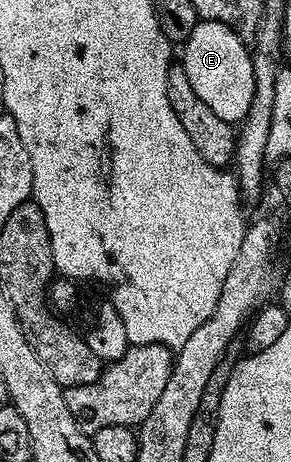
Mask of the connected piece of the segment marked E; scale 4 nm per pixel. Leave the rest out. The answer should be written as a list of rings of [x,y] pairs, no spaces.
[[[197,19],[194,30],[190,30],[190,38],[182,41],[182,48],[182,67],[186,70],[186,82],[190,82],[190,90],[194,90],[194,94],[198,94],[198,98],[202,98],[202,102],[206,102],[206,107],[213,114],[218,114],[222,122],[233,126],[239,125],[250,110],[250,102],[254,102],[254,62],[249,45],[242,38],[238,38],[238,34],[230,30],[230,26],[213,20]]]

